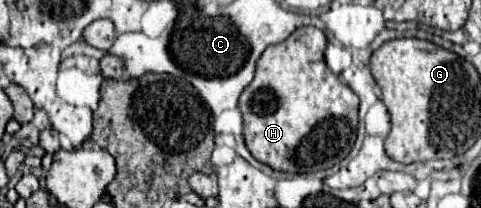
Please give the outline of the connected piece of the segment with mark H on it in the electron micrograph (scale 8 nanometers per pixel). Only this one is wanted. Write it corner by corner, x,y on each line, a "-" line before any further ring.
311,25
295,29
285,41
269,45
261,53
253,81
243,89
239,97
245,145
257,161
269,165
275,171
315,173
321,169
329,169
335,163
343,161
353,147
353,139
357,133
359,97
341,81
339,75
335,75
325,65
325,47
327,37
321,29

